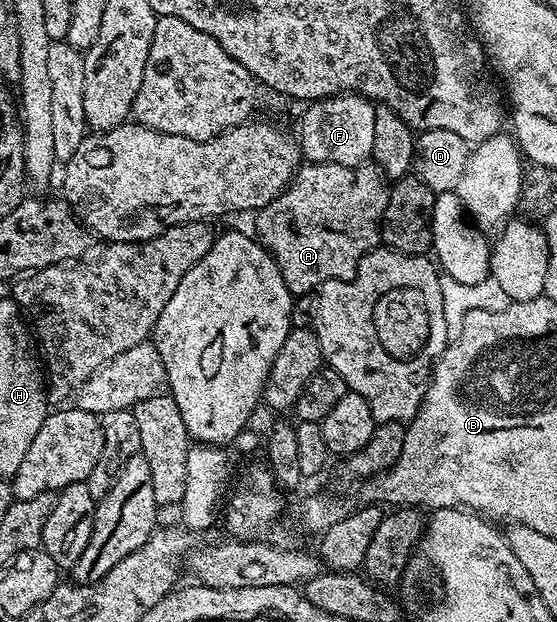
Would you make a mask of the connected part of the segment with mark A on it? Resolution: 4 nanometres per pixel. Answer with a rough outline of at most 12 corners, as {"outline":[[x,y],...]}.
{"outline":[[376,164],[302,166],[255,213],[294,295],[381,240]]}

